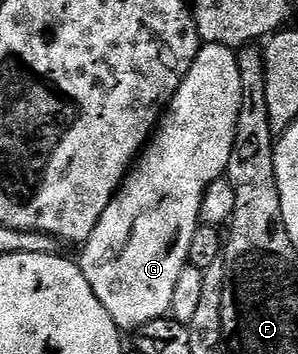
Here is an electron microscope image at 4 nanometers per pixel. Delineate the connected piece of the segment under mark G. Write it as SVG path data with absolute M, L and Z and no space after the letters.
M205 44L198 51L186 79L168 104L149 142L124 179L112 202L102 211L98 227L83 242L84 254L78 257L80 270L86 275L98 303L106 307L110 319L121 330L134 331L138 326L168 317L174 287L188 265L190 239L201 224L200 204L206 187L227 174L230 151L236 142L236 124L240 114L242 79L236 62L237 54L224 45Z

